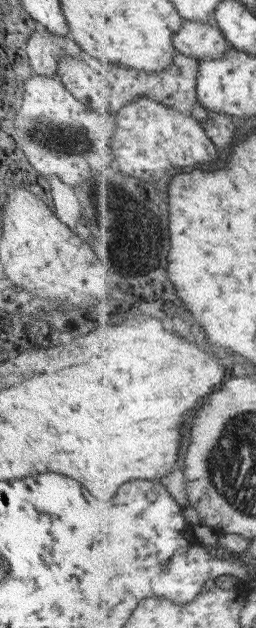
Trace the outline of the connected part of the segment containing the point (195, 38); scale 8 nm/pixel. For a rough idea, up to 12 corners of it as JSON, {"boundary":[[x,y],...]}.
{"boundary":[[185,19],[176,47],[199,60],[225,57],[232,44],[217,22]]}

